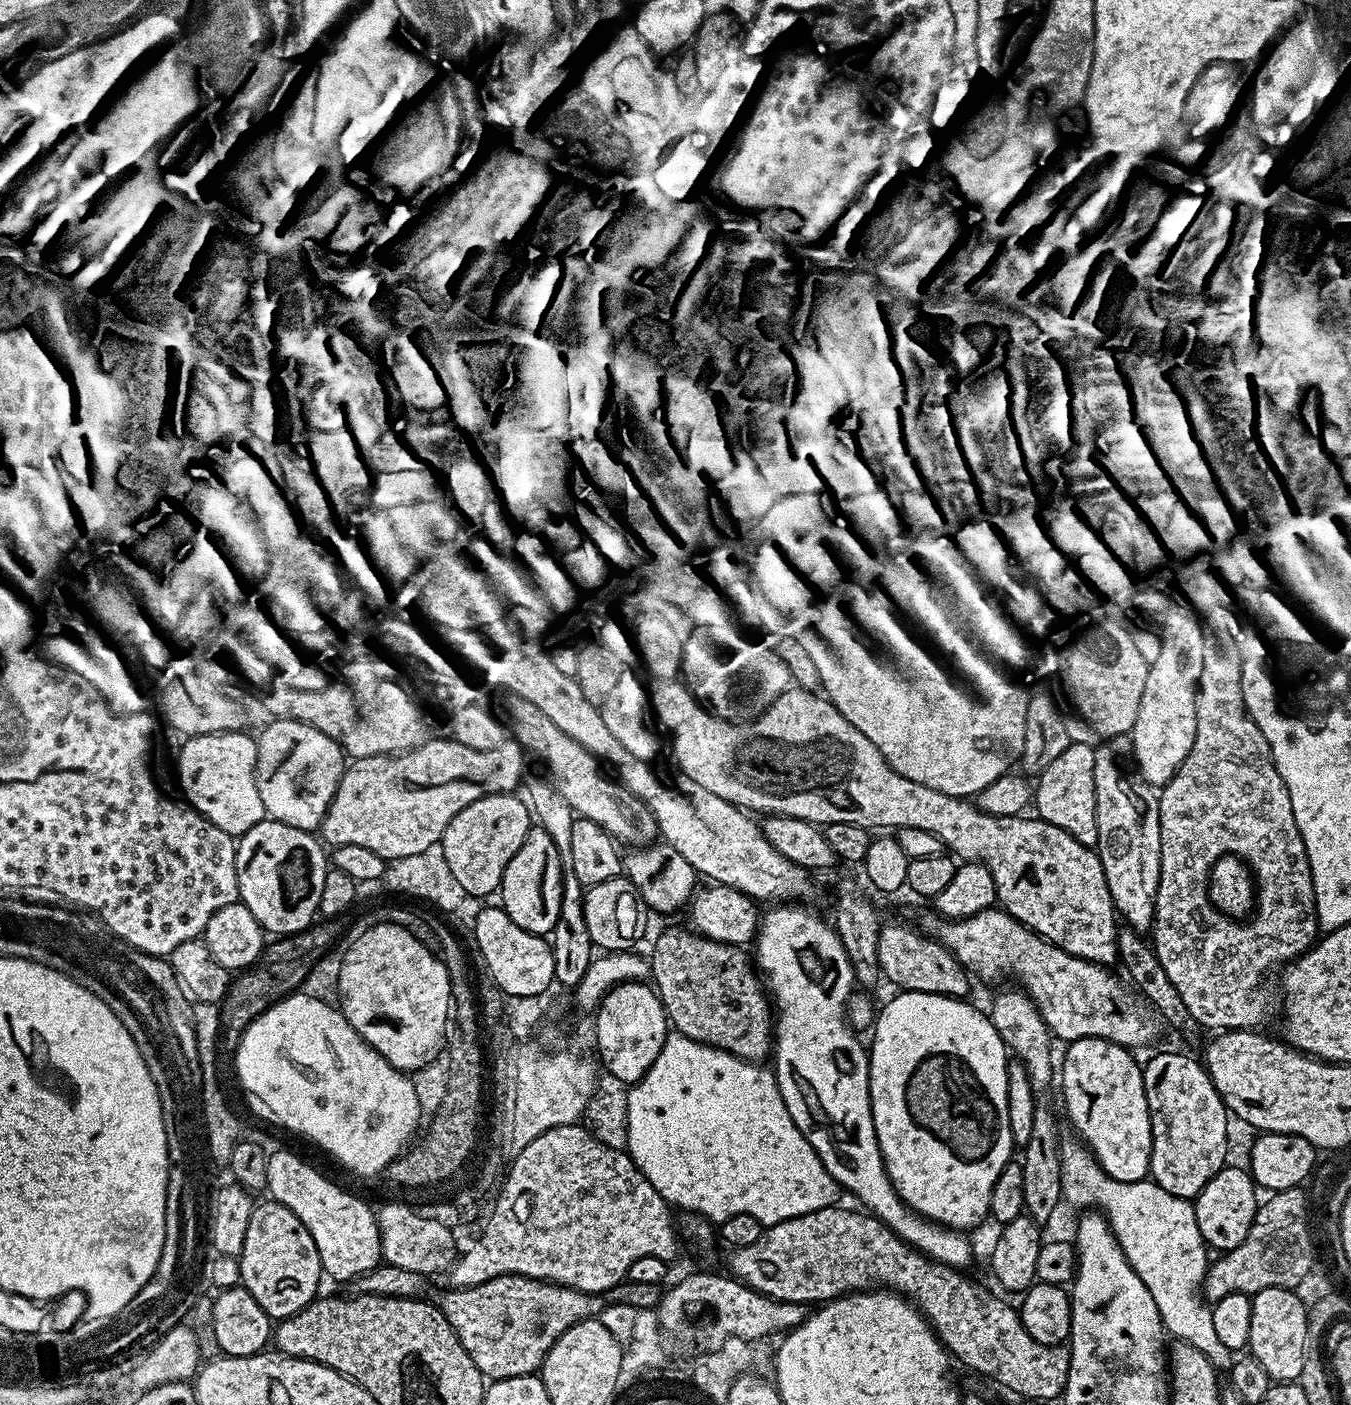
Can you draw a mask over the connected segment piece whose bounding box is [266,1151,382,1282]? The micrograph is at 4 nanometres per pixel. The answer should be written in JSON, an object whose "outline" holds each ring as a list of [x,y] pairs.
{"outline":[[[272,1152],[266,1166],[268,1186],[267,1195],[286,1206],[310,1230],[310,1238],[314,1238],[314,1246],[318,1246],[318,1258],[325,1277],[333,1276],[336,1280],[351,1282],[364,1272],[374,1270],[381,1263],[380,1231],[376,1225],[376,1212],[364,1200],[359,1200],[352,1192],[339,1188],[332,1180],[327,1180],[316,1168],[311,1168],[300,1156],[292,1152]]]}

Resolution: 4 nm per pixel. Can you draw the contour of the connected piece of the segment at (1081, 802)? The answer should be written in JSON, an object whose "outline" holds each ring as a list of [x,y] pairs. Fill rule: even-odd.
{"outline":[[[1068,744],[1066,750],[1062,750],[1062,755],[1050,766],[1046,766],[1044,772],[1039,773],[1034,784],[1035,815],[1047,824],[1066,830],[1090,849],[1095,849],[1098,842],[1098,802],[1094,798],[1095,753],[1096,749],[1091,744]]]}

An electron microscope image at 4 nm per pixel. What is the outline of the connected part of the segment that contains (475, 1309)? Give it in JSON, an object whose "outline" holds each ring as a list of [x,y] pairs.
{"outline":[[[499,1275],[478,1286],[449,1287],[447,1291],[435,1297],[434,1303],[446,1322],[450,1322],[458,1342],[462,1342],[466,1354],[470,1354],[474,1366],[478,1366],[489,1381],[537,1373],[550,1346],[561,1334],[580,1321],[599,1317],[606,1306],[657,1309],[664,1293],[659,1284],[629,1280],[602,1293],[589,1293],[522,1275]]]}

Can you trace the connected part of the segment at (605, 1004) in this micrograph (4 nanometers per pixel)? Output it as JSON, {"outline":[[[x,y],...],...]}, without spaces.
{"outline":[[[644,982],[618,984],[609,987],[599,1004],[600,1009],[594,1012],[597,1020],[598,1055],[604,1059],[609,1074],[621,1080],[624,1086],[640,1083],[650,1066],[654,1066],[654,1058],[658,1058],[670,1035],[668,1015],[664,1013],[655,987]]]}

